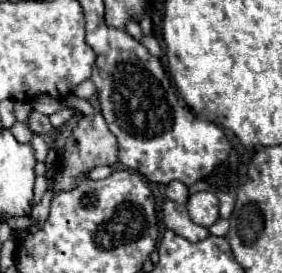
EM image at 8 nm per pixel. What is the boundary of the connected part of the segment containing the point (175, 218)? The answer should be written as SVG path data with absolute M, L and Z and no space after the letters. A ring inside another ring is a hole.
M166 201L162 205L162 215L164 215L164 223L168 229L172 229L174 233L178 233L180 237L196 243L206 239L210 233L204 227L198 227L196 223L192 223L192 219L188 217L186 205L178 205L172 201Z

